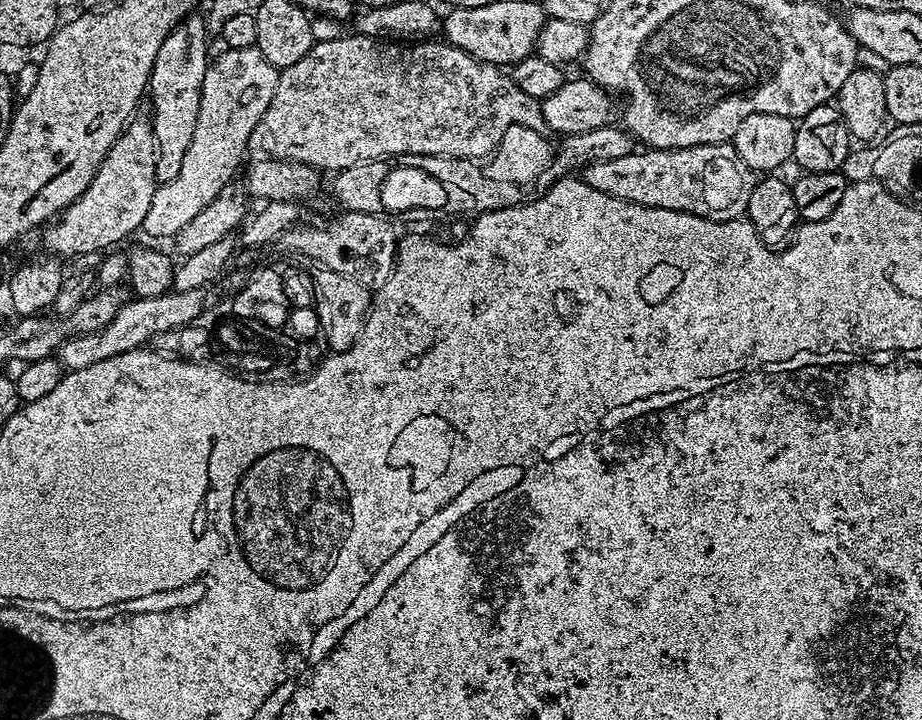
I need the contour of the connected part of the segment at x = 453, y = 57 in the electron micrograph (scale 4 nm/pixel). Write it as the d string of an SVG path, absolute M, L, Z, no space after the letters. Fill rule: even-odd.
M341 34L333 41L315 41L311 50L306 54L306 58L294 62L294 66L283 69L278 78L278 86L274 86L274 94L270 98L270 106L266 106L266 114L254 126L251 147L257 148L260 154L273 160L292 160L295 164L305 164L317 170L325 168L328 174L341 172L343 168L349 168L355 164L364 164L367 160L384 160L388 156L461 156L464 159L483 161L491 156L502 136L517 123L518 126L543 129L544 119L540 109L540 101L530 98L518 88L512 80L511 75L499 64L487 64L464 50L458 50L447 42L434 40L435 38L425 39L423 42L389 42L387 39L379 39L374 36L354 34L347 36Z

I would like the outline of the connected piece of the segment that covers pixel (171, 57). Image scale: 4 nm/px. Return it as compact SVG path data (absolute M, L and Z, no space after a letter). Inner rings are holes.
M200 14L185 16L180 25L162 42L158 58L154 58L152 73L148 79L147 95L152 96L150 119L156 139L156 183L174 182L186 150L194 142L194 126L198 126L198 110L202 98L202 82L210 63L208 56L210 33L205 17Z

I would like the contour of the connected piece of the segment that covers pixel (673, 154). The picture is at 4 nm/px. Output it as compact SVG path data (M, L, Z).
M729 142L689 148L634 150L626 154L626 158L610 158L588 165L583 169L582 179L594 190L602 190L602 194L610 194L631 204L640 204L643 208L689 212L701 216L706 222L726 224L739 221L745 215L746 198L754 190L758 176L744 165L742 158L738 158L738 150Z

